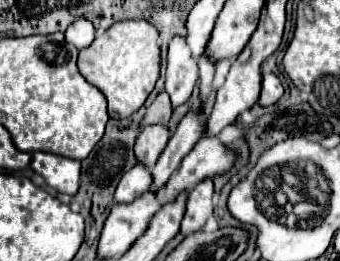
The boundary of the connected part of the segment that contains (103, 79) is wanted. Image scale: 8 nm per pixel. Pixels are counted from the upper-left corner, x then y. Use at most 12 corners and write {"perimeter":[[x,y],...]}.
{"perimeter":[[119,21],[79,51],[111,119],[133,115],[161,65],[157,29]]}

